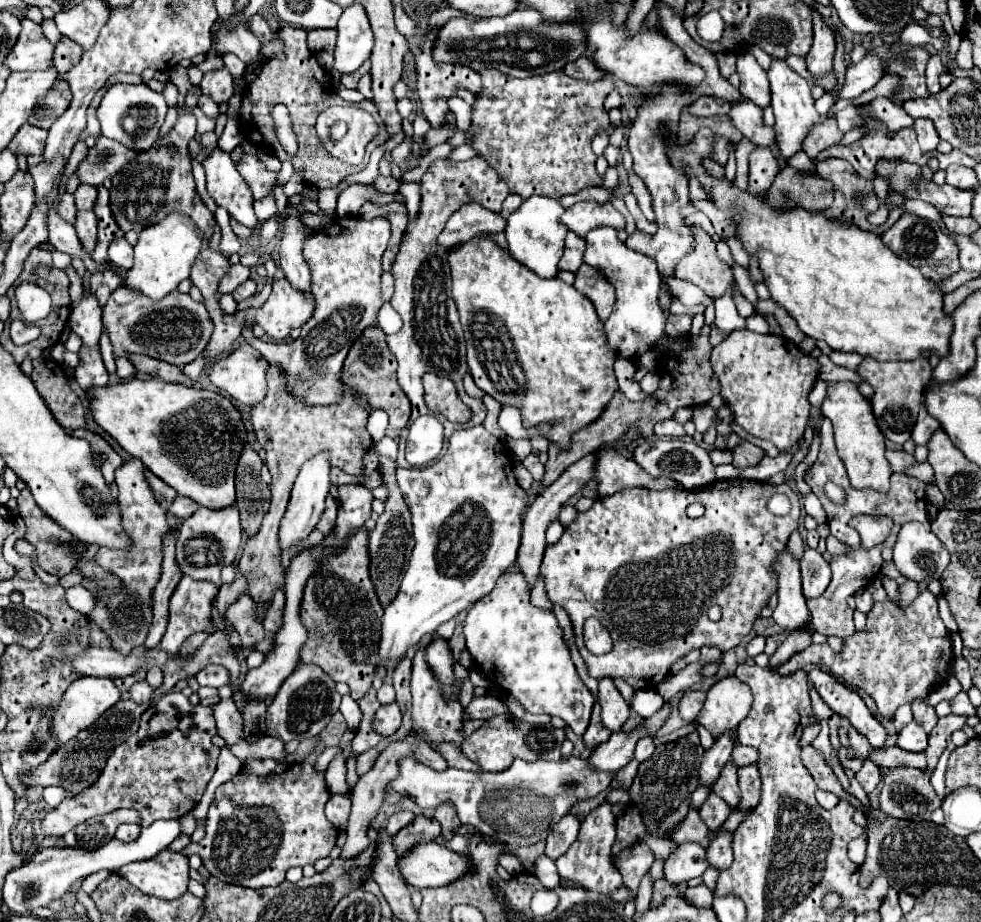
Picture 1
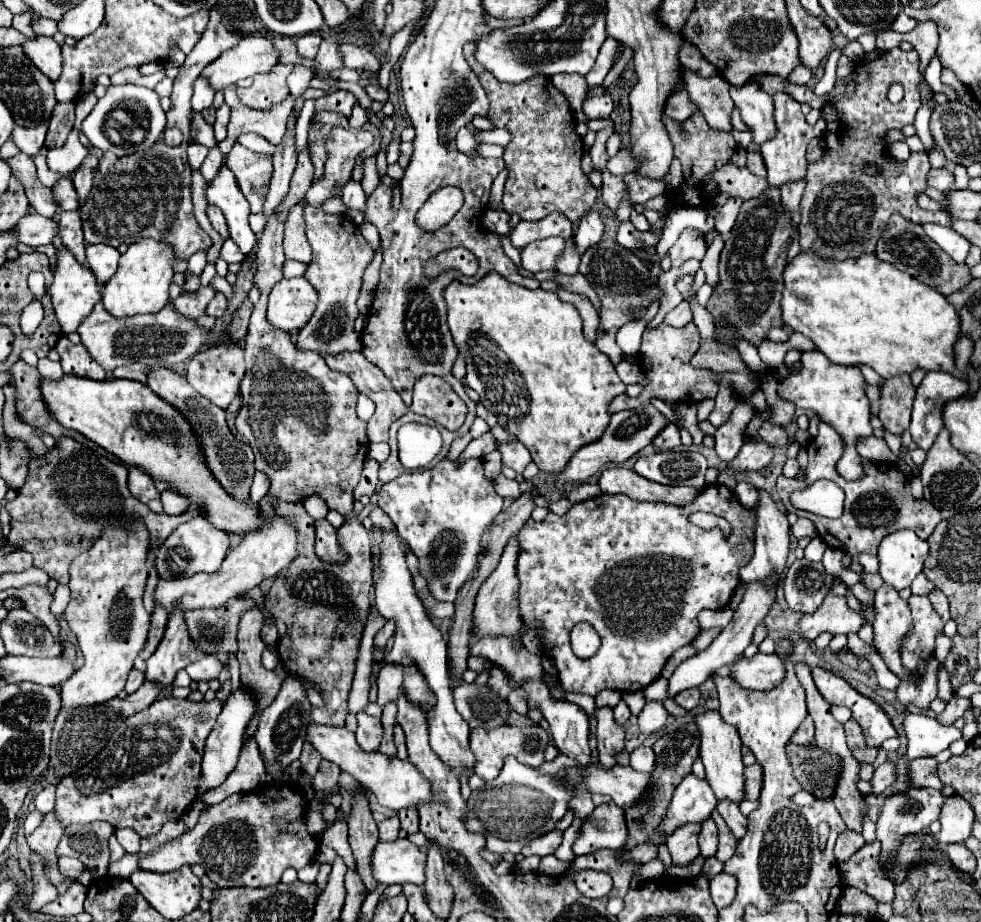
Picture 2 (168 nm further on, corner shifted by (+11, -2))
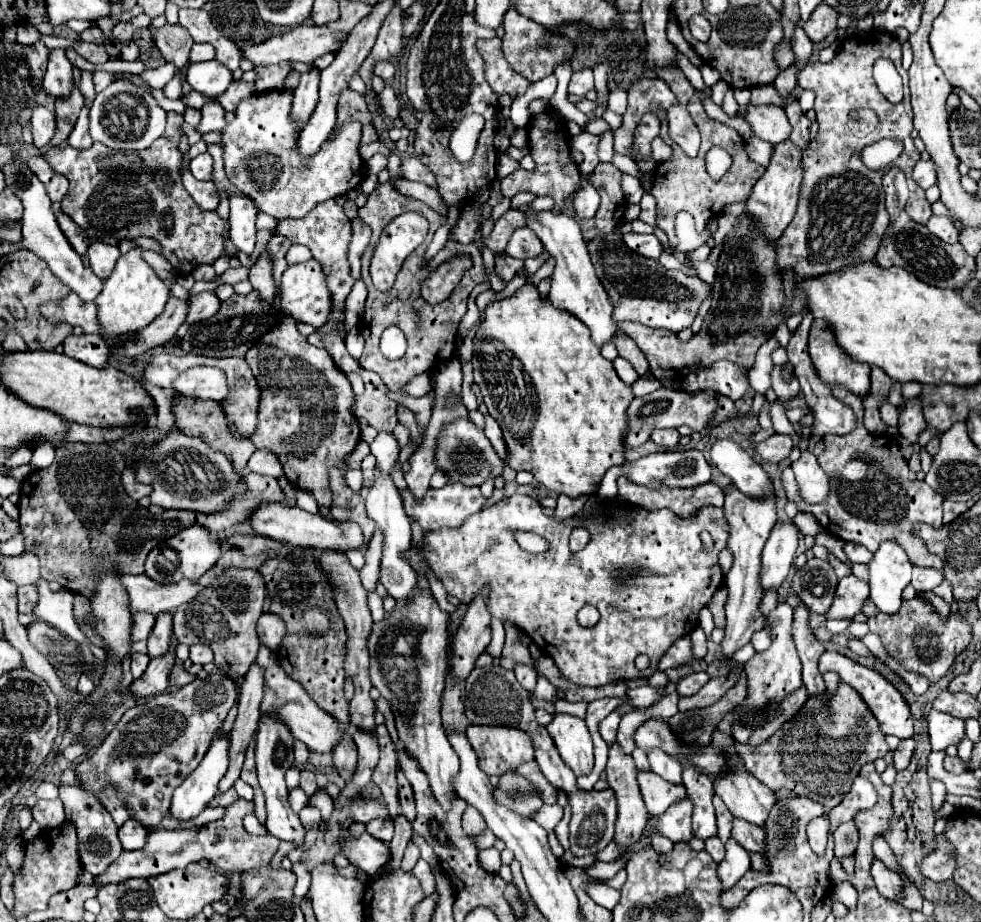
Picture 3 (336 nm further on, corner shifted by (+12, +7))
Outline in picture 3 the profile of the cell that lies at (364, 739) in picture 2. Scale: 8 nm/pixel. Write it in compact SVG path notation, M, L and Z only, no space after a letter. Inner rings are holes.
M353 730L353 740L357 744L357 770L353 774L353 778L347 782L347 786L339 792L337 800L333 798L333 806L335 808L343 808L349 800L353 800L361 788L371 780L373 768L379 760L379 746L377 746L377 738L371 732L361 732L361 730Z

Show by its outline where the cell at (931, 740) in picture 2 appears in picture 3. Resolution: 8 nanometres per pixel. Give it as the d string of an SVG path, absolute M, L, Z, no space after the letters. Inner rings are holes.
M931 710L927 722L929 722L929 740L933 750L945 750L951 744L957 746L965 736L965 722L961 718L953 718L951 714Z

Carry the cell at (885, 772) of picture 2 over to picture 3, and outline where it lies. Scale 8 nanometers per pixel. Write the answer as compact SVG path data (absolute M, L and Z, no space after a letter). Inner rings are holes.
M907 738L907 740L901 740L899 748L895 750L895 770L905 770L911 762L911 756L913 756L913 750L915 750L915 740L913 738Z

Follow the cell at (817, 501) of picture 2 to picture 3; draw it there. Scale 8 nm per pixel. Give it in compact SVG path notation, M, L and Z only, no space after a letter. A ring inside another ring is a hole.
M803 452L797 462L791 464L801 497L810 504L822 503L829 494L829 482L821 466L817 464L817 458L811 452Z

